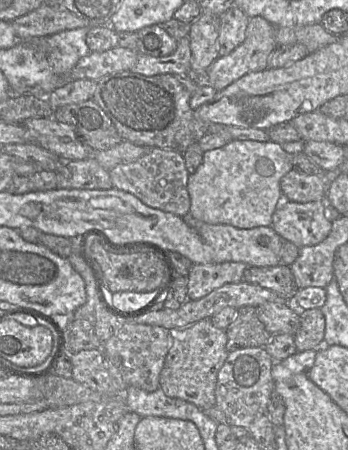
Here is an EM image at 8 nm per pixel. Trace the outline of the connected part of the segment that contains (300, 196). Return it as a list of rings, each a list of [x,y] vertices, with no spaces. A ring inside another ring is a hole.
[[[295,169],[286,173],[280,182],[283,197],[297,203],[325,201],[330,174],[308,175]]]

